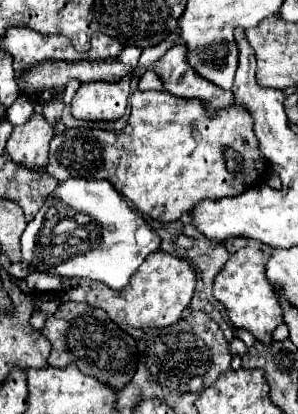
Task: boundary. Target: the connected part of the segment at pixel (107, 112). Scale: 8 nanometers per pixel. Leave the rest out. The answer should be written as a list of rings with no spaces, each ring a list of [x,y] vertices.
[[[130,78],[122,82],[82,84],[72,100],[72,116],[78,120],[116,120],[126,112]]]

